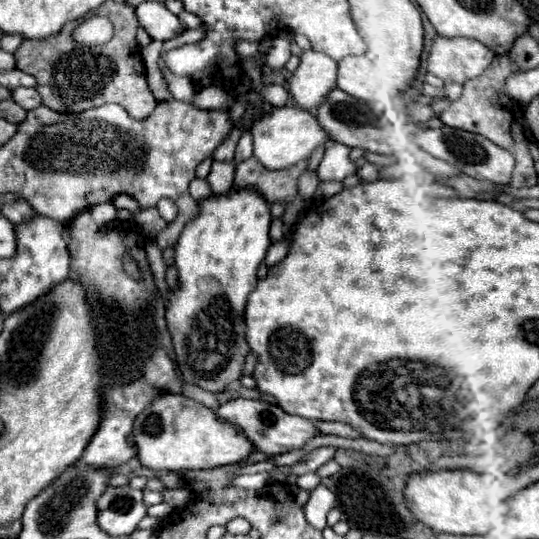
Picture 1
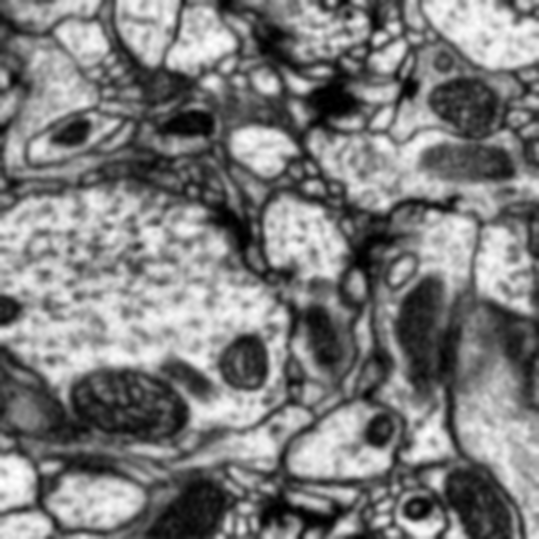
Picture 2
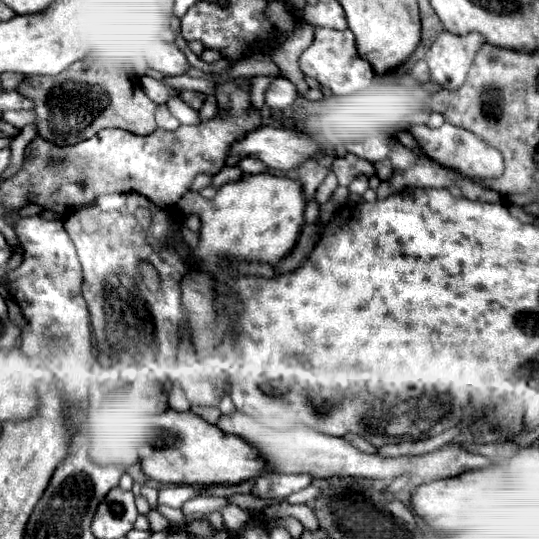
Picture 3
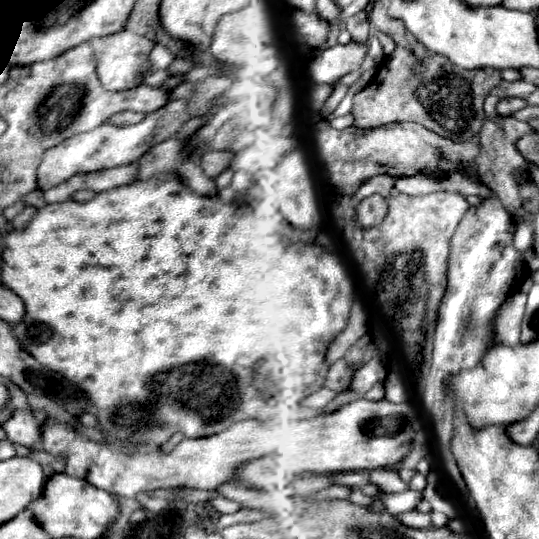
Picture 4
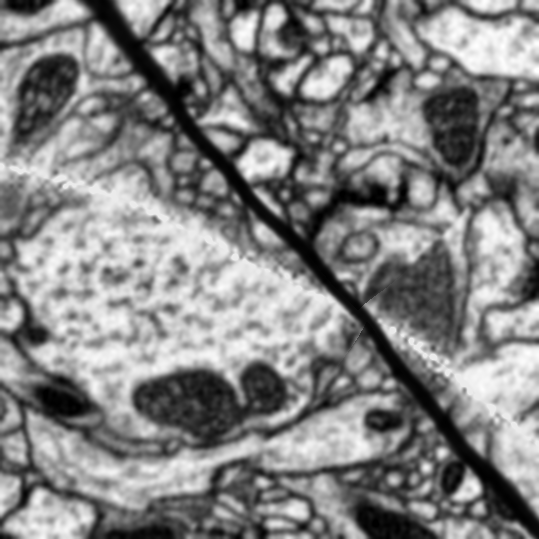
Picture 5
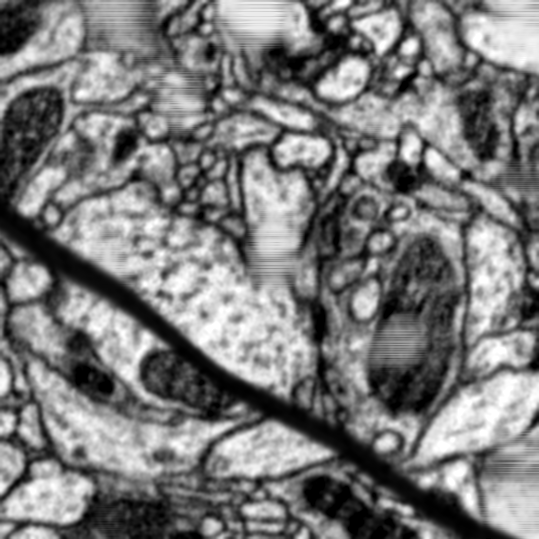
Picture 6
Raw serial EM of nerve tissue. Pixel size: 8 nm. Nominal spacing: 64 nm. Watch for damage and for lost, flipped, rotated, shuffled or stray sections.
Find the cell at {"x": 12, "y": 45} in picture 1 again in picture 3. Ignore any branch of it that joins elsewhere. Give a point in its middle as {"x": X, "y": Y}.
{"x": 9, "y": 82}

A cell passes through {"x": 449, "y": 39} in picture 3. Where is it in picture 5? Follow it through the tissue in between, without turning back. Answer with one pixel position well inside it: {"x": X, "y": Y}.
{"x": 109, "y": 51}

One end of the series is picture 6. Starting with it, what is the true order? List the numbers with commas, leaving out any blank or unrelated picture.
6, 5, 4, 3, 2, 1

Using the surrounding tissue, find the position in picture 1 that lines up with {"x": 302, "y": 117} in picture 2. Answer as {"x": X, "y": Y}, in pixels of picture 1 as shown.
{"x": 244, "y": 92}

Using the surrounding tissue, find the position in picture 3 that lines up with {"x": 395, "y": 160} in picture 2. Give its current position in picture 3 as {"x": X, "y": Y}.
{"x": 147, "y": 155}

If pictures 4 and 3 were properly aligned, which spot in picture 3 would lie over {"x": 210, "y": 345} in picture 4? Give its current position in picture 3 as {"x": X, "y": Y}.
{"x": 358, "y": 359}

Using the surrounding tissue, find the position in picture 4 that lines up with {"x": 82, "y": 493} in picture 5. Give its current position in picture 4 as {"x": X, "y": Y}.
{"x": 94, "y": 484}

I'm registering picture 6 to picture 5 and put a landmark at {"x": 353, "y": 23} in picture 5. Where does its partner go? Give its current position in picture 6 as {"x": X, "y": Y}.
{"x": 374, "y": 20}

